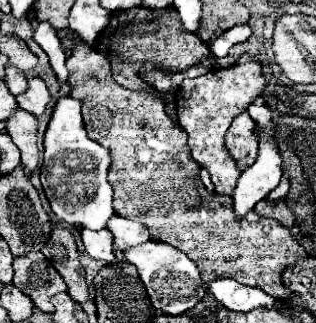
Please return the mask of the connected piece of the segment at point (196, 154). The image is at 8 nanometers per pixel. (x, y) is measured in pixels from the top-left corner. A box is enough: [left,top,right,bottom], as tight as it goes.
[176,54,264,194]

